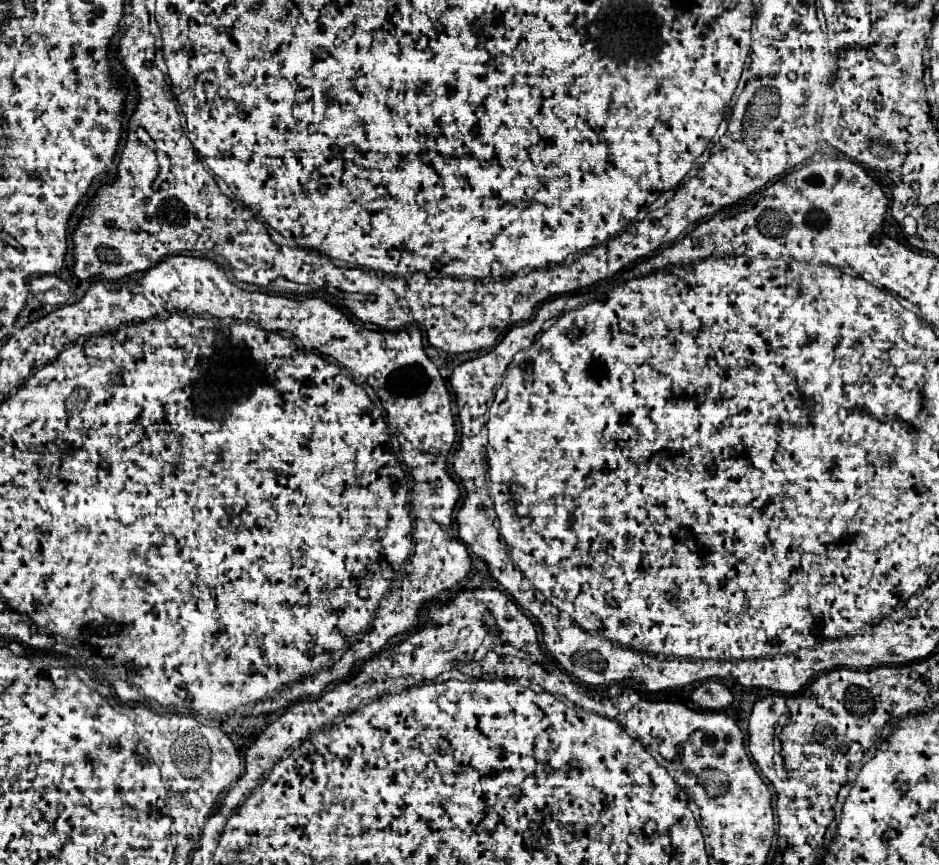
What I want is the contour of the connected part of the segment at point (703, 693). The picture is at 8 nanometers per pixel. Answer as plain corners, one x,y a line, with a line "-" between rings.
704,681
694,689
692,701
702,709
722,711
722,709
732,705
734,697
726,685
718,683
718,681

